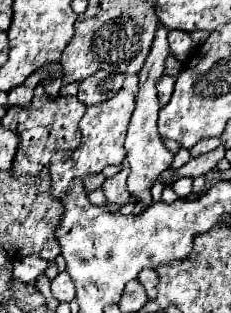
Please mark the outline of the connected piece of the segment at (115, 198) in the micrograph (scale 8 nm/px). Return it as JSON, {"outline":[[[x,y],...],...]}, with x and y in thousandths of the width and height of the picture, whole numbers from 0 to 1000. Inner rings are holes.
{"outline":[[[532,537],[515,556],[498,556],[489,569],[463,569],[446,581],[446,613],[463,626],[463,645],[472,652],[506,652],[506,658],[532,658],[558,645],[558,613],[550,613],[550,537]]]}

